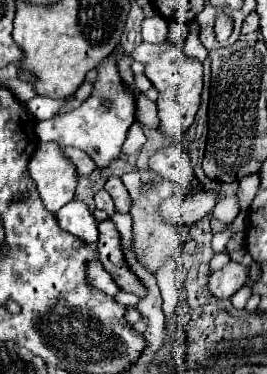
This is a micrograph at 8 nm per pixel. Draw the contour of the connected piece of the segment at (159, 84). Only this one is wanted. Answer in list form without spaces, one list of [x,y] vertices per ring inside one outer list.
[[[170,42],[162,44],[146,44],[134,48],[132,52],[134,62],[144,64],[146,78],[154,84],[158,90],[158,116],[160,116],[160,130],[166,132],[172,140],[180,140],[184,132],[194,122],[194,114],[200,106],[200,92],[202,92],[202,62],[196,58],[190,58],[184,54],[180,46],[174,46]]]

